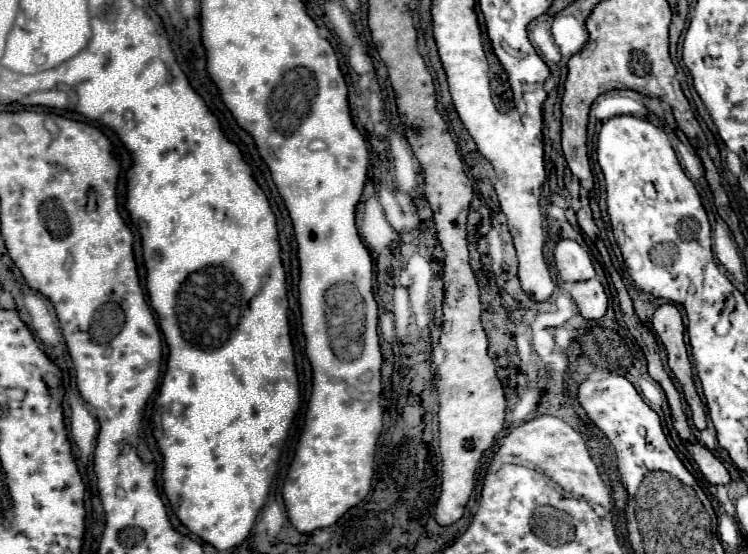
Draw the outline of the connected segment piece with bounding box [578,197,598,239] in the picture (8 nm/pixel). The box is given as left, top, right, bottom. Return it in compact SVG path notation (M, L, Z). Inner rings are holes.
M582 197L582 207L580 207L580 211L578 211L578 225L580 225L580 229L582 229L590 239L598 239L598 237L596 237L598 227L596 227L594 221L592 221L592 211L590 211L588 197Z

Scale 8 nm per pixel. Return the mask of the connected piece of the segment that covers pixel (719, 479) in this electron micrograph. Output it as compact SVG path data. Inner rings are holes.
M686 443L688 453L692 455L692 459L696 461L696 465L700 467L704 479L712 485L726 485L730 483L730 475L724 469L724 465L700 443Z

